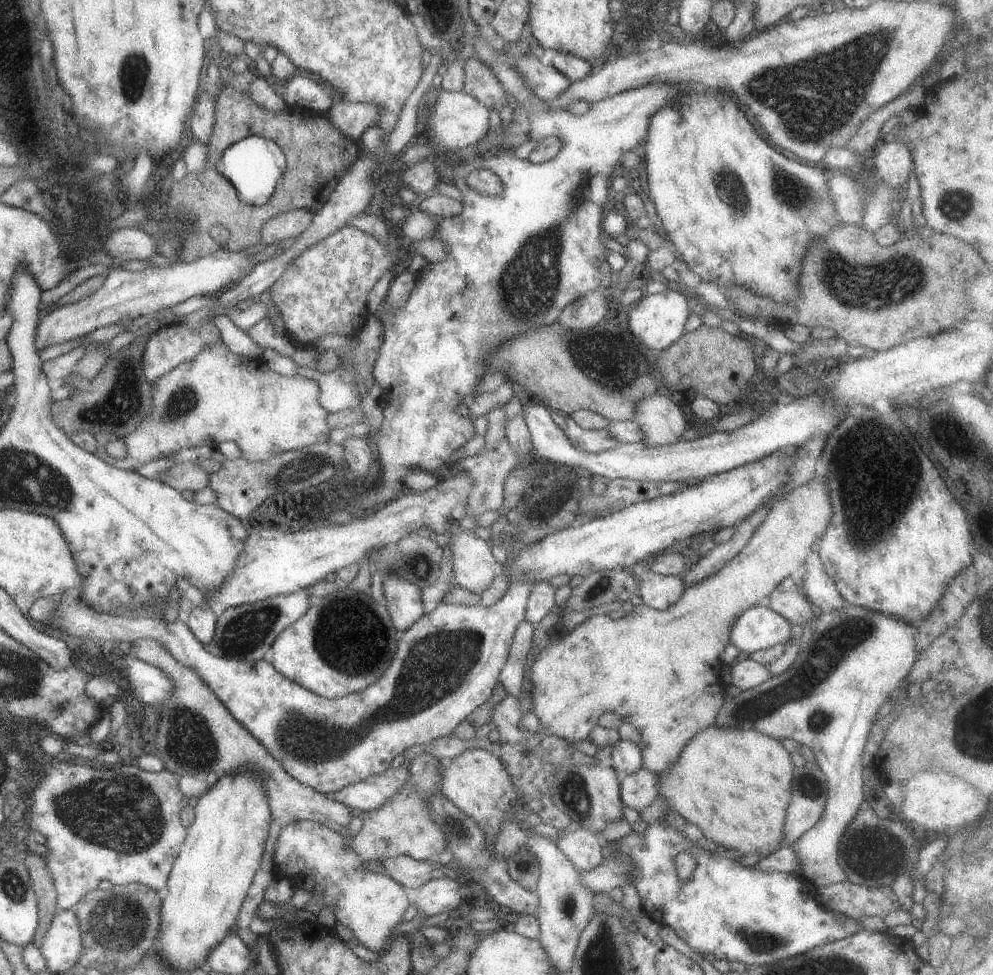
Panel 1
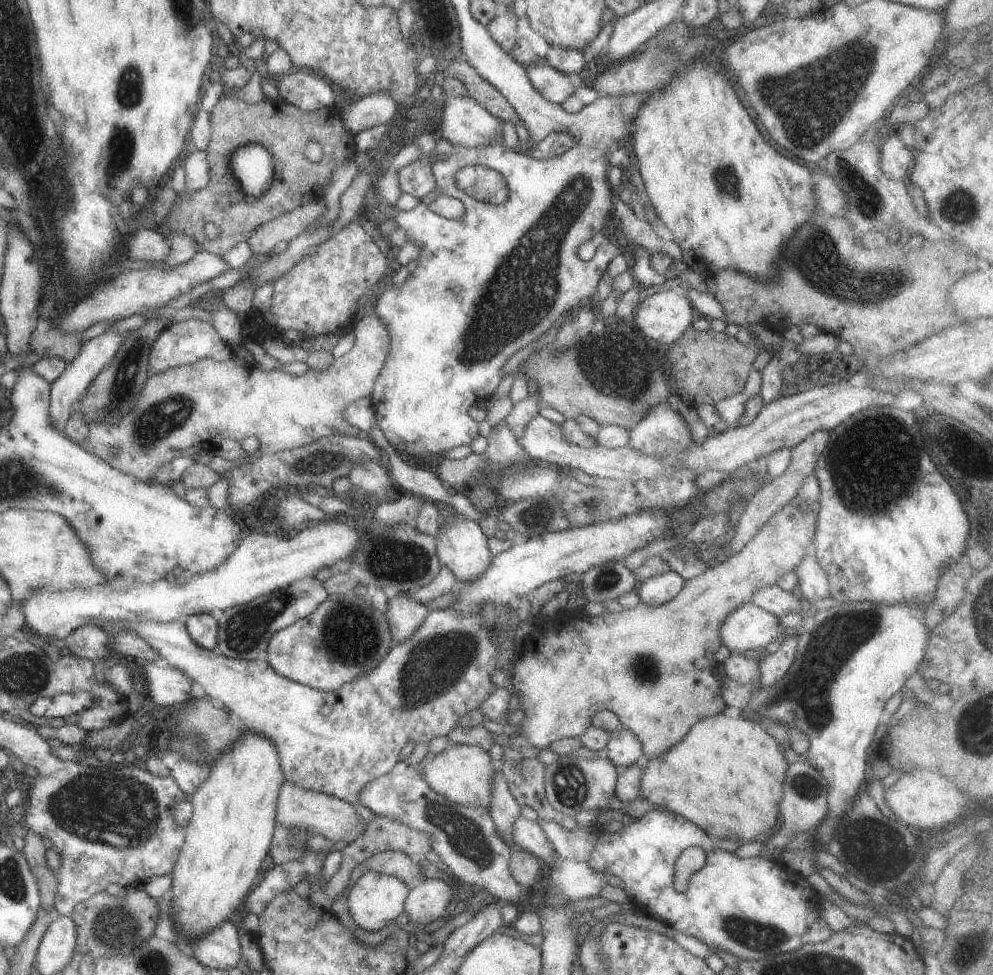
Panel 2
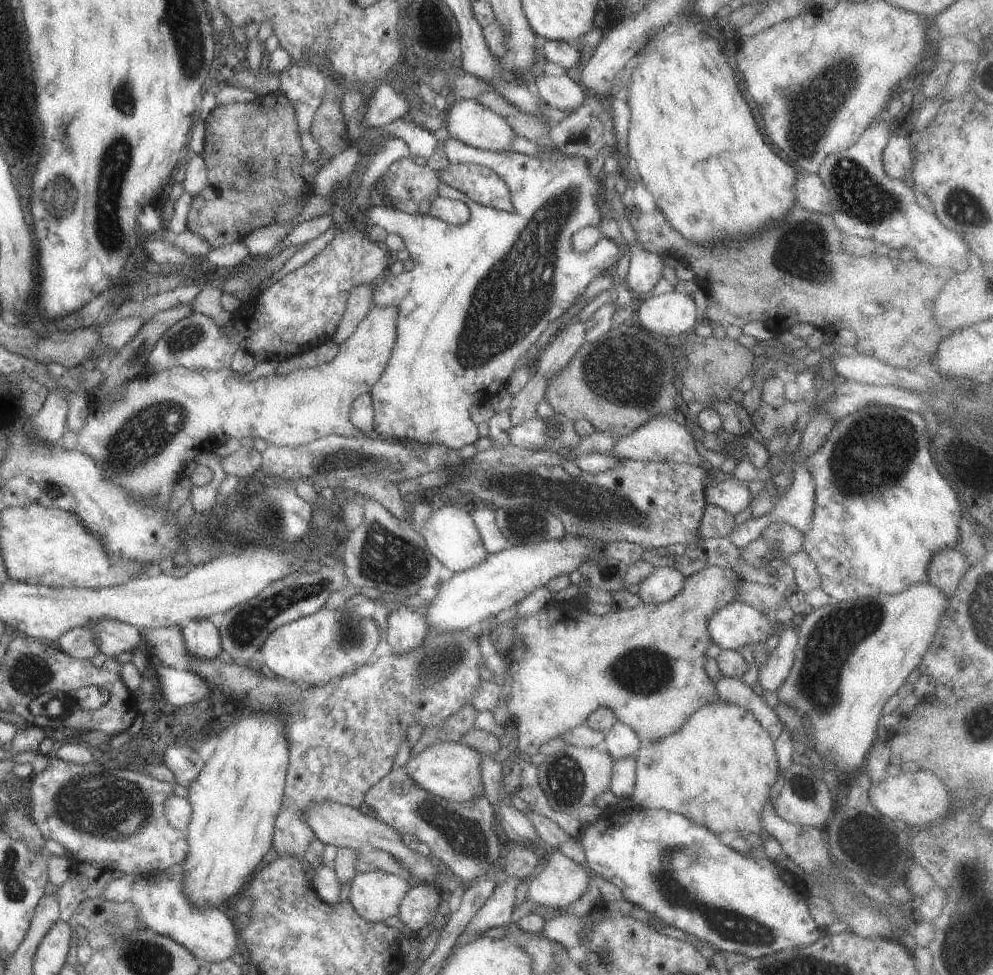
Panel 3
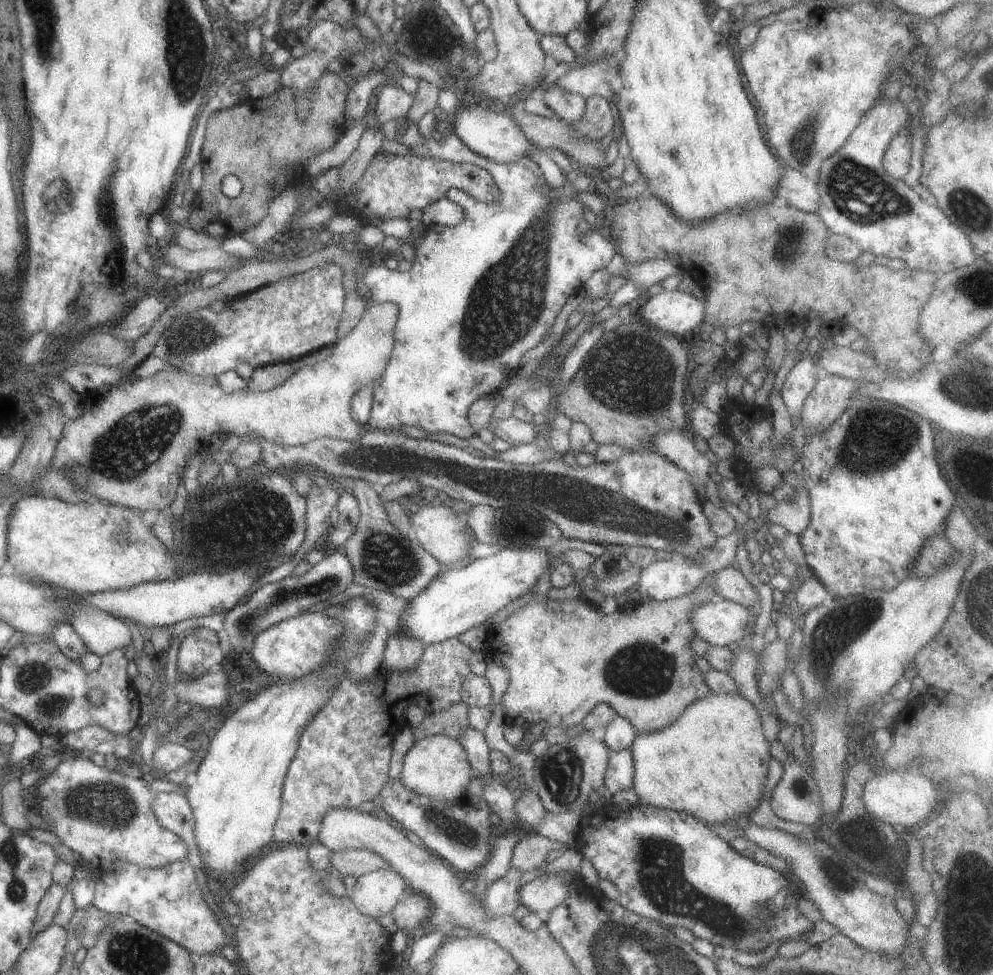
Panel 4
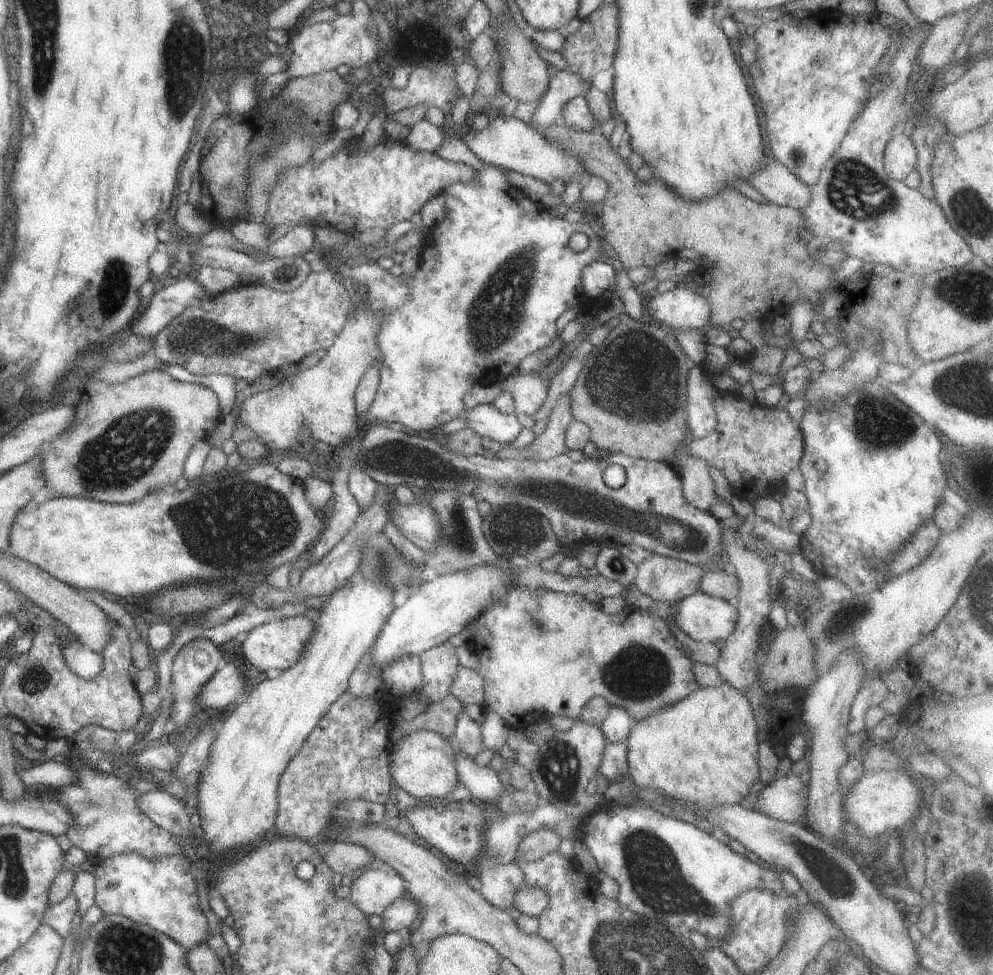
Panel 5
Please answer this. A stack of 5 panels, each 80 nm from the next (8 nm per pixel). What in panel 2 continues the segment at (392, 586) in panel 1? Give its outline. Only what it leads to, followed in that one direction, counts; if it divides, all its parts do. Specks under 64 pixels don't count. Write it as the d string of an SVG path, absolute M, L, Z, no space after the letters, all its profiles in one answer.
M407 593L388 595L383 614L388 623L392 645L406 640L421 625L430 611L429 607L413 600Z

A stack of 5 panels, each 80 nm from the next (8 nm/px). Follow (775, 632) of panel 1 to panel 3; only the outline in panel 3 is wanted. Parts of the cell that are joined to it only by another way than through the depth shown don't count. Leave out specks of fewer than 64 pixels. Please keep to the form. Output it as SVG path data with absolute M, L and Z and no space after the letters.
M737 600L712 612L706 629L713 644L720 649L739 650L748 646L753 650L756 642L764 642L777 631L772 617Z

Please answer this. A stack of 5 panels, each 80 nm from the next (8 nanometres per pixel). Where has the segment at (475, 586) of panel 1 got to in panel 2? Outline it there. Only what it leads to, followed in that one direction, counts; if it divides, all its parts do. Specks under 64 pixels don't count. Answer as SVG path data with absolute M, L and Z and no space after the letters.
M439 511L437 517L438 532L434 536L435 554L440 565L445 566L454 576L457 582L465 583L480 576L486 567L489 567L493 555L489 552L488 542L482 536L479 525L459 514L449 514Z

